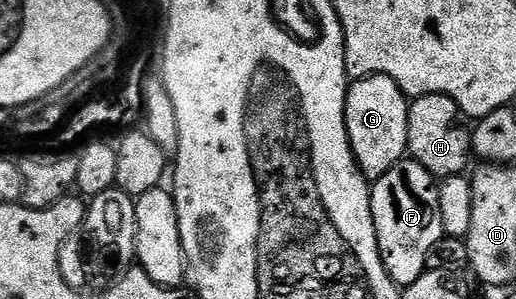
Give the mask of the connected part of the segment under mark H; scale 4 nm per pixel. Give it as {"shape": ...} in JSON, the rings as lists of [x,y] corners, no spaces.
{"shape":[[[434,93],[414,98],[407,110],[407,153],[410,160],[421,163],[421,167],[425,167],[425,171],[429,171],[431,176],[436,179],[460,176],[464,172],[463,168],[466,167],[467,160],[472,160],[473,157],[472,130],[469,125],[467,129],[466,123],[468,124],[465,120],[465,114],[459,110],[459,104],[445,95]]]}

